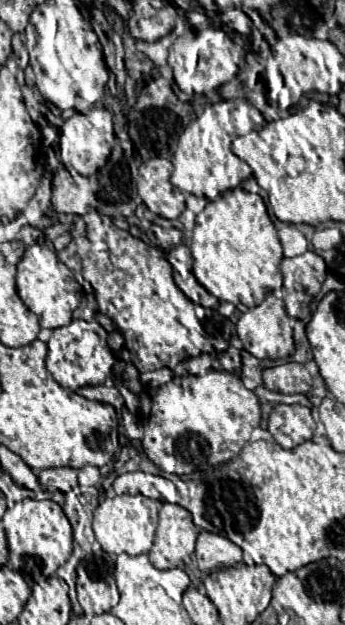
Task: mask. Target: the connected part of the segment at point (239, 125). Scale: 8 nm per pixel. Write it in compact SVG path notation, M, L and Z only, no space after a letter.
M245 99L221 100L207 104L204 112L187 125L179 136L178 149L172 155L172 185L196 197L206 197L209 201L214 200L218 193L238 187L244 179L252 175L252 169L232 153L232 141L238 136L261 128L265 123L261 112Z

